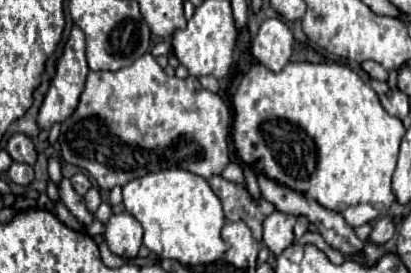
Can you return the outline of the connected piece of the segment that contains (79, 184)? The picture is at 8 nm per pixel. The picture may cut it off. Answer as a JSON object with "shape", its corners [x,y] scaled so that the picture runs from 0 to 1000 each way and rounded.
{"shape":[[[182,637],[182,645],[173,652],[173,674],[178,674],[182,703],[197,711],[197,718],[221,689],[221,667],[217,667],[217,652],[212,652],[207,637]]]}

